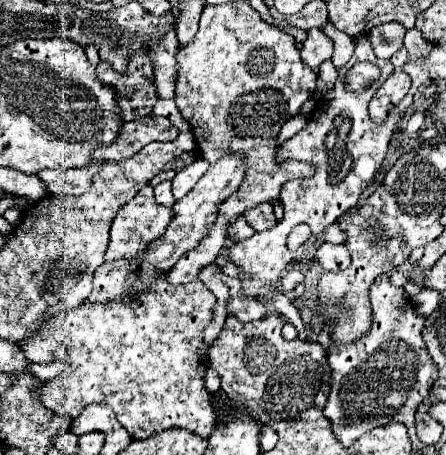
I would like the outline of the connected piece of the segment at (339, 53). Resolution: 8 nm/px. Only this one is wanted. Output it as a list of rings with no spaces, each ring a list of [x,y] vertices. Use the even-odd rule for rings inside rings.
[[[330,20],[326,22],[324,32],[334,40],[334,56],[332,56],[332,64],[334,64],[334,68],[338,70],[338,68],[346,66],[346,62],[350,60],[350,56],[352,56],[352,52],[354,52],[354,42],[352,42],[352,38],[350,38],[348,34],[336,30],[334,24],[332,24]]]

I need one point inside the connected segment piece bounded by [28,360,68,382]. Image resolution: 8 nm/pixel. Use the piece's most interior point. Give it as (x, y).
(45, 372)

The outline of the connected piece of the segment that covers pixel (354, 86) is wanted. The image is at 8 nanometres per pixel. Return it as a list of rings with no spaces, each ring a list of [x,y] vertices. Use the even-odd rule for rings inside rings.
[[[360,62],[360,64],[354,64],[346,72],[344,82],[346,82],[346,90],[350,90],[350,92],[362,92],[362,90],[370,88],[378,78],[380,78],[378,66],[370,64],[370,62]]]

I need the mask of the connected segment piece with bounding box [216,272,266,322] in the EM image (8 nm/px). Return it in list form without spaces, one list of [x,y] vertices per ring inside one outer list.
[[[216,274],[230,290],[228,296],[228,304],[226,310],[230,316],[238,318],[240,322],[250,322],[250,320],[260,320],[266,314],[266,304],[258,298],[244,298],[244,294],[240,294],[240,280],[238,278],[230,278],[226,274]]]

